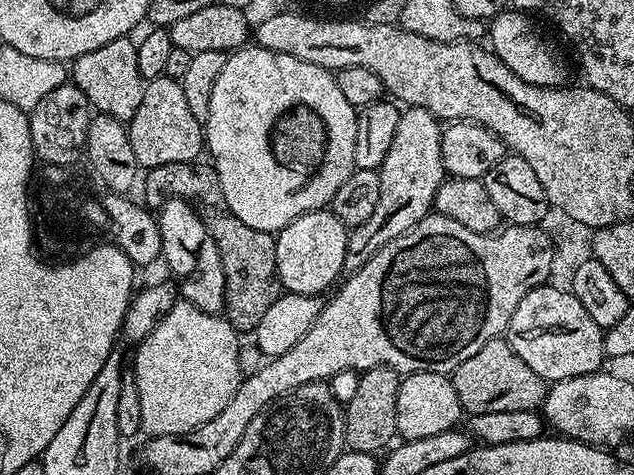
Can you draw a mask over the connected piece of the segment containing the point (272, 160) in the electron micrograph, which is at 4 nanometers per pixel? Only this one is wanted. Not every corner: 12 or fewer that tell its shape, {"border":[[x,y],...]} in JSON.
{"border":[[256,44],[215,80],[227,208],[276,235],[355,169],[358,107]]}

